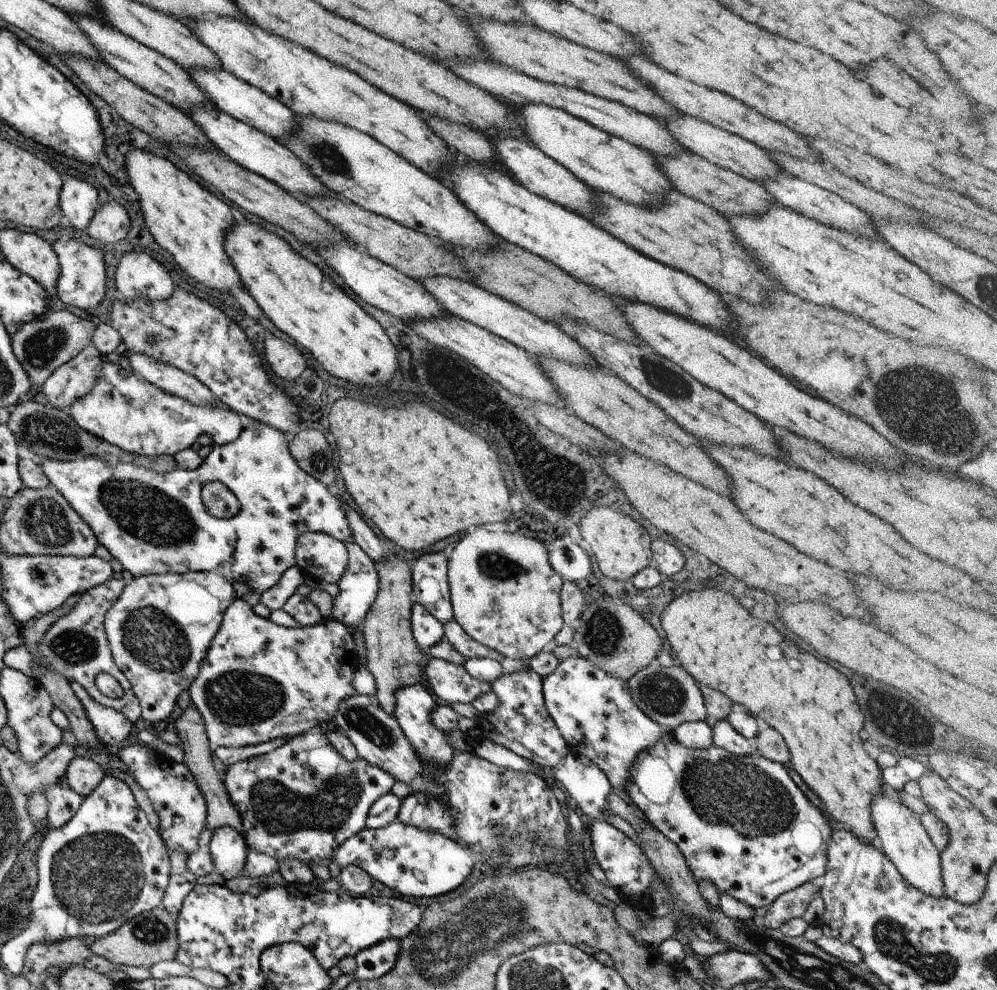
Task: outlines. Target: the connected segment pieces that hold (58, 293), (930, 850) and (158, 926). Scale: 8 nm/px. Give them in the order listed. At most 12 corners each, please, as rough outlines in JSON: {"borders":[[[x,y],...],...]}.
{"borders":[[[72,238],[50,245],[56,305],[95,308],[105,294],[101,251]],[[897,791],[870,819],[883,854],[921,893],[945,895],[939,852]],[[155,907],[88,948],[148,969],[173,960],[175,919]]]}

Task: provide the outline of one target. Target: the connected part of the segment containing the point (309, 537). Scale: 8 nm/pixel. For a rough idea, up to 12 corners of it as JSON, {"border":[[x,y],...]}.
{"border":[[301,532],[294,564],[314,580],[335,583],[347,566],[344,544]]}

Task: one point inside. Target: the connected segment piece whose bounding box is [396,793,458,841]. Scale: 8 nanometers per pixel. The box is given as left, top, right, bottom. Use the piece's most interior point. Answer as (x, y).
(417, 810)

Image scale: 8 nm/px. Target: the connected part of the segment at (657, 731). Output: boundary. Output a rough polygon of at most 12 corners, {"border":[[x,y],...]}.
{"border":[[583,657],[542,678],[569,751],[624,790],[640,750],[670,731],[626,681]]}

